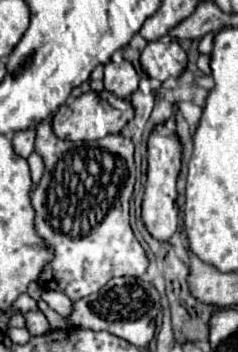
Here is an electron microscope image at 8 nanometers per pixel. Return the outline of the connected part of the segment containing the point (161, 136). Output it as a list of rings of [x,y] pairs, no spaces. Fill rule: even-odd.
[[[159,124],[151,132],[147,148],[149,148],[149,170],[147,170],[145,196],[143,196],[143,222],[153,238],[169,240],[177,231],[177,222],[179,222],[175,198],[177,198],[177,176],[181,170],[183,146],[175,130],[167,128],[165,124]]]

